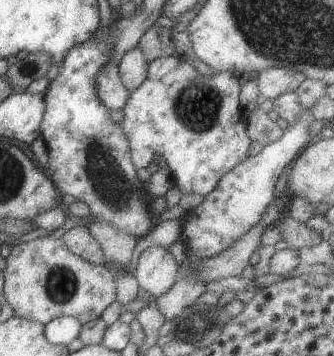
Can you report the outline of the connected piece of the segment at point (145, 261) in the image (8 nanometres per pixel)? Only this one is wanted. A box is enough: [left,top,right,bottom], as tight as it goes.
[132,248,178,298]

